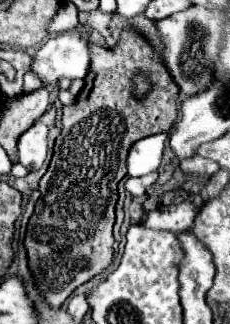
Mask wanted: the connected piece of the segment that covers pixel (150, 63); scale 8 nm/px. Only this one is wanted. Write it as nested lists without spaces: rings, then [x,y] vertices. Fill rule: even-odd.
[[[123,28],[121,40],[115,48],[103,48],[97,44],[89,46],[91,66],[85,76],[85,86],[75,98],[75,104],[63,106],[63,130],[55,140],[55,152],[49,164],[49,170],[39,182],[41,198],[37,200],[35,214],[27,226],[27,258],[31,274],[37,280],[39,290],[47,302],[57,308],[61,306],[77,286],[89,282],[93,276],[101,274],[113,260],[113,224],[115,224],[115,202],[117,202],[117,184],[127,174],[125,158],[129,148],[145,136],[169,132],[177,120],[177,98],[179,86],[175,84],[169,70],[163,66],[161,58],[135,28]],[[145,72],[153,80],[153,92],[145,100],[137,100],[131,92],[133,74]]]

